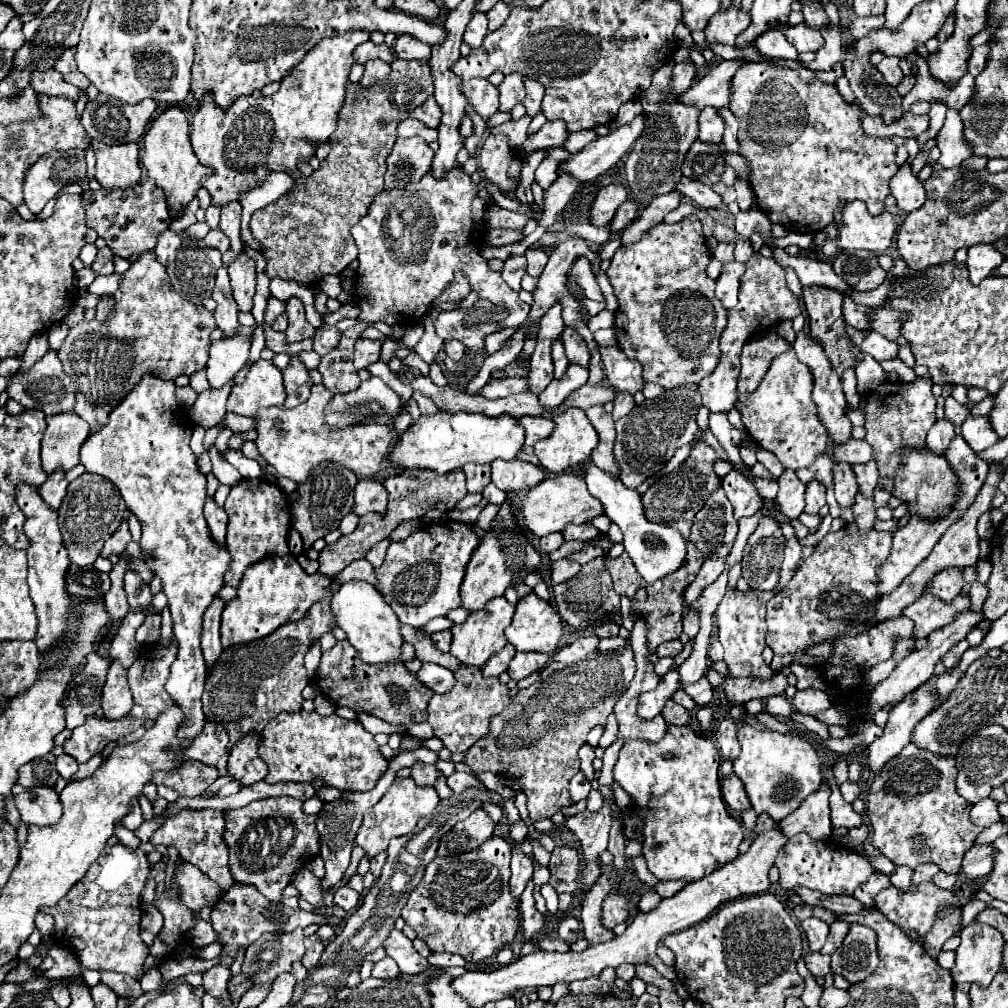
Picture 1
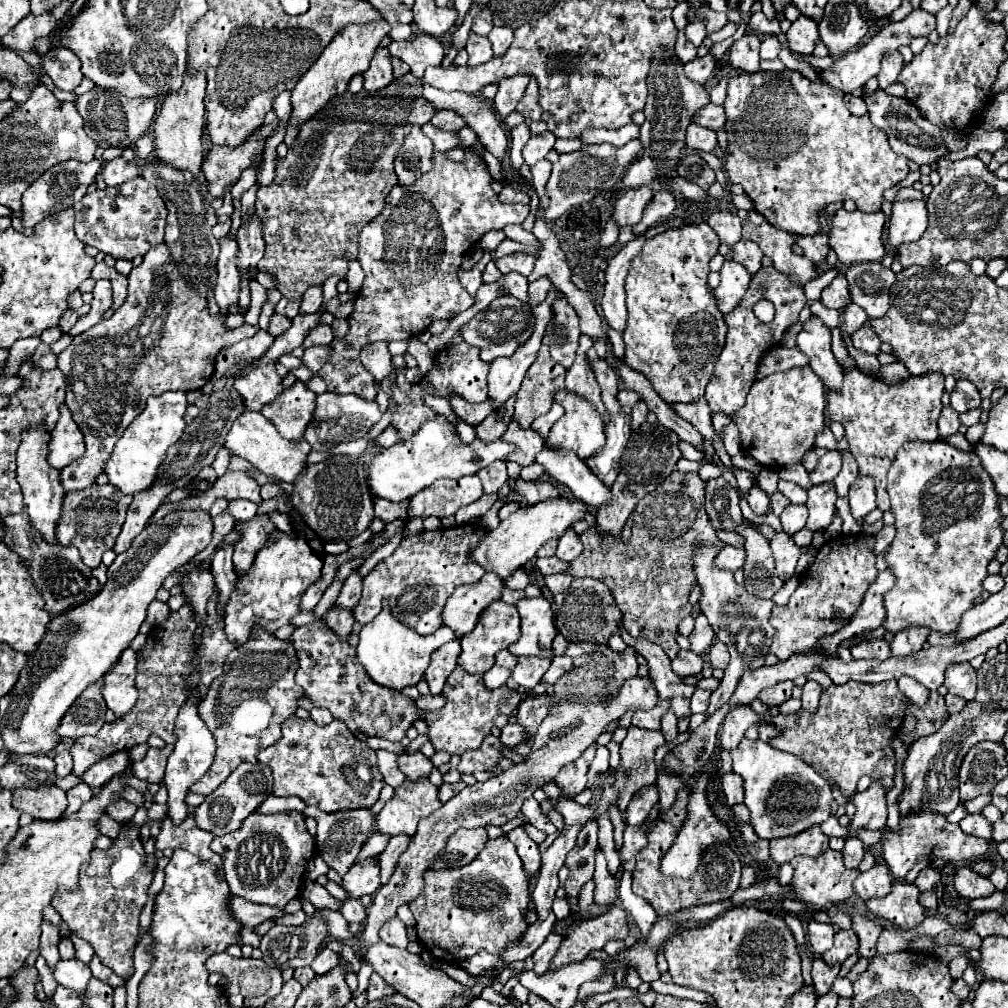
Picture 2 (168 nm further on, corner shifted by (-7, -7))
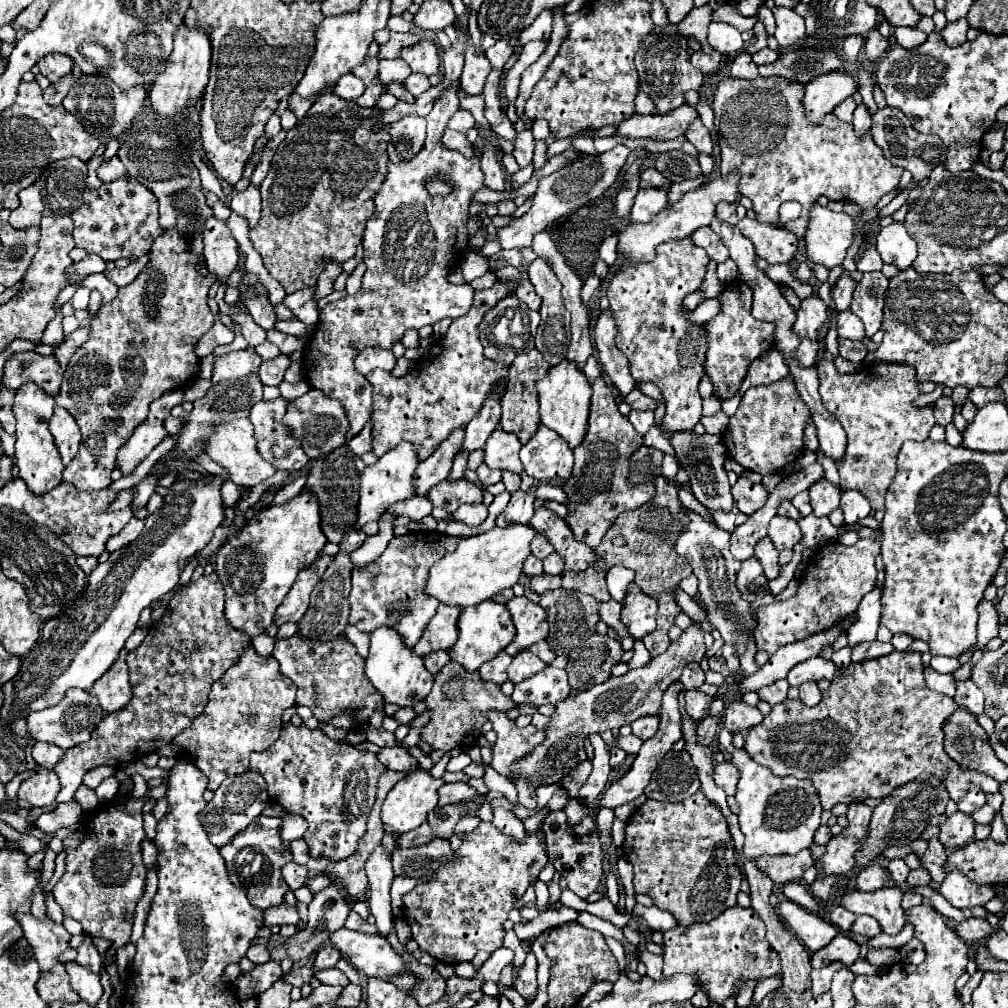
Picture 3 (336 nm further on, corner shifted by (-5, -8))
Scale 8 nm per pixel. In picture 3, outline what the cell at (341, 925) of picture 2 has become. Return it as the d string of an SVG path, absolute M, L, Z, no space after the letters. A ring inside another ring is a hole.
M346 927L330 933L330 943L342 951L342 955L358 969L362 971L366 977L380 977L384 981L392 981L402 993L410 993L412 985L416 985L416 977L412 977L408 973L408 967L404 965L404 961L398 957L398 953L392 949L392 945L388 943L386 937L380 935L366 935L366 933L356 933L350 931Z

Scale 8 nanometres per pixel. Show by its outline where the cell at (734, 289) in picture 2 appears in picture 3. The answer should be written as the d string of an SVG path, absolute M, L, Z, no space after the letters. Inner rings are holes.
M706 299L706 301L702 301L702 303L690 313L690 319L688 319L688 321L694 323L694 325L702 325L702 323L710 321L710 319L716 315L718 307L720 307L718 299Z

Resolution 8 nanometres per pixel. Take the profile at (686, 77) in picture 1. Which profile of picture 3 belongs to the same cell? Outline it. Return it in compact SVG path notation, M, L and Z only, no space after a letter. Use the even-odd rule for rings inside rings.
M698 51L698 53L694 53L694 55L690 57L690 61L692 61L692 65L696 65L702 73L710 73L710 71L714 71L714 69L718 67L720 57L722 57L722 53L718 53L718 51L712 51L712 53L702 53L702 51Z

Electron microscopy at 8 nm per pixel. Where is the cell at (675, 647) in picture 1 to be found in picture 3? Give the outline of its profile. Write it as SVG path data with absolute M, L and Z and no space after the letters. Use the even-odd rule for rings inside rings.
M688 663L682 671L680 681L684 683L686 689L700 689L704 685L704 671L700 669L698 663Z

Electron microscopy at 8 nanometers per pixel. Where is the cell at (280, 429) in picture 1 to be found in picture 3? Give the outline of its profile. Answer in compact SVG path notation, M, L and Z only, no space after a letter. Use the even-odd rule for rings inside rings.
M232 419L232 421L224 421L220 423L214 433L208 437L208 445L206 445L206 455L216 461L220 467L226 469L228 479L234 481L236 485L246 485L246 487L254 487L260 481L268 479L270 475L274 475L272 465L268 465L268 461L264 461L258 453L256 453L256 443L252 441L252 423L248 419Z

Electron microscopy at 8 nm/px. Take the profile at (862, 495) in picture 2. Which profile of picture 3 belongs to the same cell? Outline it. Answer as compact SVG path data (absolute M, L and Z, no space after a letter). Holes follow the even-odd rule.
M844 491L840 509L844 513L846 523L858 523L862 517L870 515L868 499L860 491Z

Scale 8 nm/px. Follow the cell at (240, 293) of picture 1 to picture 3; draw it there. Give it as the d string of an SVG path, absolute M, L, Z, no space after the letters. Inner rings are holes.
M250 185L244 191L234 191L230 209L250 221L250 227L260 219L260 187Z

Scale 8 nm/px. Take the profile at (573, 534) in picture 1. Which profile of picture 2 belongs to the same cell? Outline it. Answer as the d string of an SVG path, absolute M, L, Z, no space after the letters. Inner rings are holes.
M570 528L558 542L558 550L556 550L556 556L560 560L566 560L566 562L572 562L574 558L578 558L582 554L582 542L580 542L580 536Z

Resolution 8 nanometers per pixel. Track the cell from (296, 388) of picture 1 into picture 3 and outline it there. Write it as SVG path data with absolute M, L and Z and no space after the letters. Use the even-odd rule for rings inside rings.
M284 399L258 401L248 419L254 425L254 439L260 457L270 461L276 471L296 473L308 463L308 457L300 445L288 437L288 431L284 431L282 417L286 413L286 405L288 401Z

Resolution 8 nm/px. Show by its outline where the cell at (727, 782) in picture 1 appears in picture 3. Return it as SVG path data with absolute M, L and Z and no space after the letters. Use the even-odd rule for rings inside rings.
M716 763L714 765L714 781L716 785L720 785L726 795L734 795L736 793L736 783L740 779L738 767L730 765L730 763Z

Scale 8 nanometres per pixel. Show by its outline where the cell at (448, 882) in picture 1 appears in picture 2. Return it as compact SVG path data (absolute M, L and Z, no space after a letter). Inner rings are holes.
M506 836L486 842L486 848L476 856L474 862L452 868L452 870L428 870L424 876L424 890L416 900L410 902L410 910L416 918L416 932L426 950L444 962L462 962L472 958L480 950L486 950L494 956L502 956L506 946L518 942L526 928L526 912L530 902L530 884L526 884L526 874L522 872L520 856L516 854L514 844Z

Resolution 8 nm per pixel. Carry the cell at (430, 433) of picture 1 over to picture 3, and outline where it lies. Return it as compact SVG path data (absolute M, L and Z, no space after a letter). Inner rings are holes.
M400 443L396 449L388 451L382 455L374 465L366 467L362 477L360 477L360 501L358 501L358 519L354 523L354 529L360 529L368 521L378 521L380 515L394 505L396 501L404 501L414 495L414 485L412 485L412 475L418 467L416 461L416 451L408 443Z

